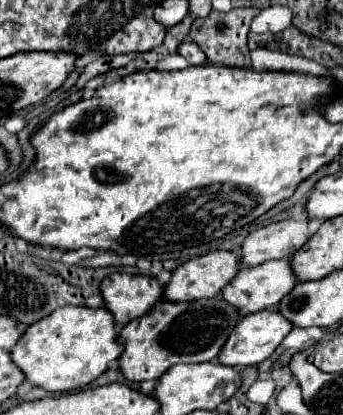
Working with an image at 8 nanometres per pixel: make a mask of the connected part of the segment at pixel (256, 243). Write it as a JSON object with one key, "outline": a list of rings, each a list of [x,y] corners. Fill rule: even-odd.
{"outline":[[[301,218],[301,220],[273,222],[273,224],[267,224],[263,228],[253,230],[241,244],[241,254],[239,254],[241,268],[257,266],[257,264],[263,264],[267,260],[289,260],[293,256],[293,252],[297,252],[309,240],[311,232],[309,232],[307,224],[309,224],[309,220]]]}

